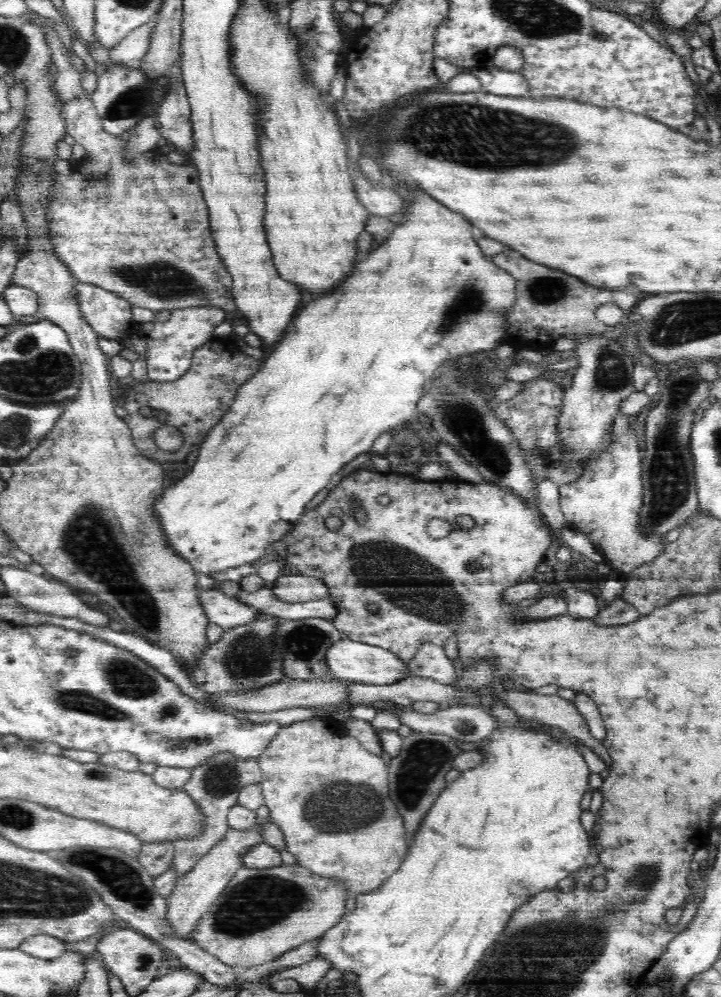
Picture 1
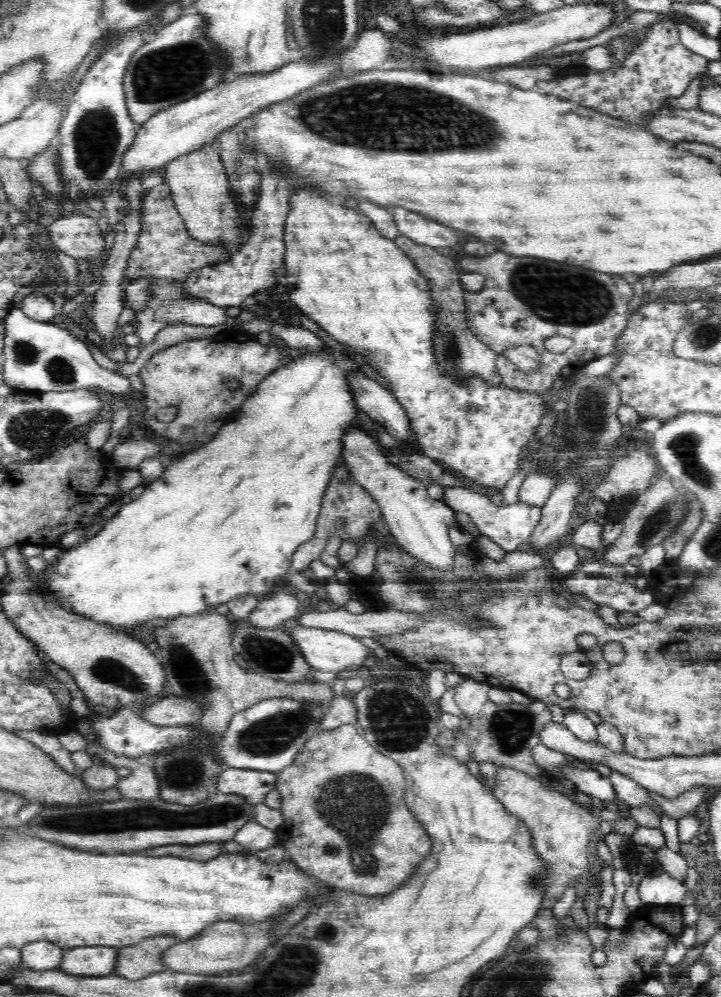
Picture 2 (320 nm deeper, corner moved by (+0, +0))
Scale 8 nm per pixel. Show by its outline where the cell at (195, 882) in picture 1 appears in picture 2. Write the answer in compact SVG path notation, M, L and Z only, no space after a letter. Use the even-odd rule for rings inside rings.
M158 935L154 938L120 947L117 954L117 966L114 975L122 978L138 980L146 975L166 970L164 963L165 952L178 943L173 935Z

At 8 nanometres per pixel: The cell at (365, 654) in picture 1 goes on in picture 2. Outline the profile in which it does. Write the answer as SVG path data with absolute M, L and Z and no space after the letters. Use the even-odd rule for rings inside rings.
M289 625L289 637L300 649L302 657L314 670L326 672L339 672L349 670L353 666L362 666L373 661L373 654L358 637L350 636L335 630L324 630L317 628L304 627L300 625Z

